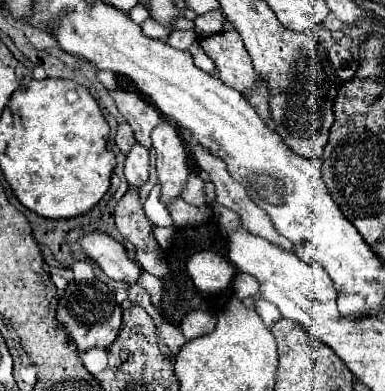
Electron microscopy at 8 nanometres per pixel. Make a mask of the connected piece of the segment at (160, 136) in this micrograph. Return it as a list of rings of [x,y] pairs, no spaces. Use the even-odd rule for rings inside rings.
[[[161,122],[159,126],[155,126],[151,138],[157,152],[157,176],[163,186],[161,202],[167,204],[169,200],[179,196],[187,180],[187,152],[181,144],[177,130],[169,122]]]

